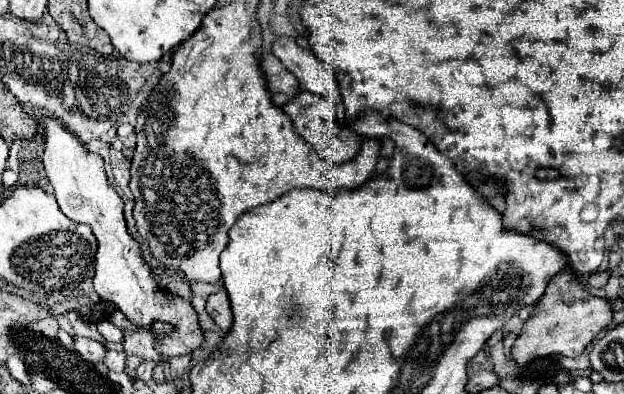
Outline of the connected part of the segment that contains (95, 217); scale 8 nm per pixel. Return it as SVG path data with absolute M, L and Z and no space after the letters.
M55 118L41 120L41 136L45 140L45 152L43 152L45 172L55 190L59 208L71 220L91 226L99 242L95 256L97 260L95 278L93 278L99 296L103 300L111 300L139 328L149 328L153 320L173 324L175 332L171 336L157 338L157 350L165 354L165 358L181 356L191 352L193 348L199 348L199 344L203 342L203 334L199 330L197 312L187 300L157 288L157 280L151 268L141 260L139 244L127 234L125 218L123 218L123 200L107 184L103 158L99 154L89 152L87 146Z

